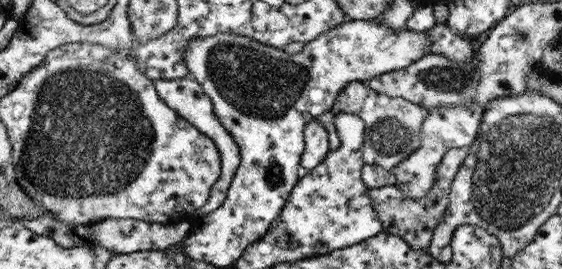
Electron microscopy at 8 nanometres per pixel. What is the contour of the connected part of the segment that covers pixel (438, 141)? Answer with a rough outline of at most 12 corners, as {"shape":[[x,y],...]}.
{"shape":[[485,103],[432,107],[422,142],[393,169],[405,198],[434,187],[452,148],[476,140]]}

